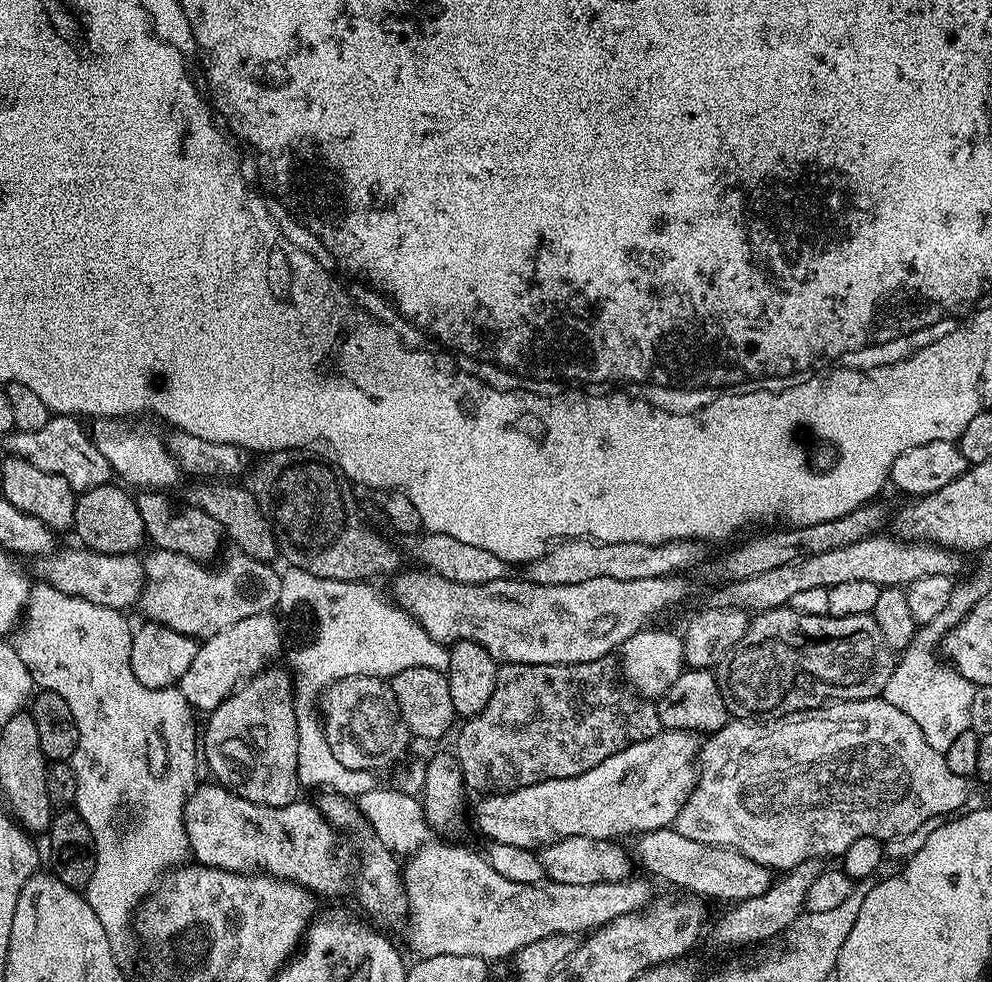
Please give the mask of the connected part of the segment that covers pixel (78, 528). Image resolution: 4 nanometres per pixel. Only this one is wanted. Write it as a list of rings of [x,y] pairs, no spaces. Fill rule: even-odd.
[[[109,482],[77,495],[72,528],[80,539],[77,541],[83,547],[102,554],[127,556],[135,553],[136,547],[146,540],[142,516],[138,514],[136,496],[127,487],[116,482]]]

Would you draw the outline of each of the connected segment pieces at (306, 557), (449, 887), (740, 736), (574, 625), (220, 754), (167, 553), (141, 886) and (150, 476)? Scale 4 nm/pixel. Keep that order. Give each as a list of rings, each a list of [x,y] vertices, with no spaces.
[[[287,448],[281,452],[270,452],[259,457],[260,460],[251,465],[246,473],[246,486],[250,490],[250,494],[254,496],[254,502],[258,502],[258,510],[262,510],[262,514],[267,518],[270,526],[276,535],[276,542],[278,545],[278,552],[281,557],[285,556],[287,563],[301,570],[306,570],[309,574],[317,575],[319,578],[330,578],[334,580],[349,580],[349,581],[371,581],[371,576],[388,576],[401,571],[400,556],[402,552],[399,547],[396,548],[379,532],[376,528],[371,528],[370,525],[364,521],[364,516],[360,513],[360,508],[356,505],[356,496],[354,485],[351,480],[347,479],[343,472],[336,467],[331,459],[319,460],[316,456],[311,456],[311,451],[301,450],[299,448]]]
[[[425,842],[415,849],[407,857],[406,863],[402,868],[402,877],[404,879],[404,893],[408,899],[408,919],[406,921],[406,929],[408,928],[408,944],[417,953],[417,957],[437,956],[438,954],[462,954],[463,956],[477,956],[489,962],[495,960],[504,960],[515,957],[521,948],[530,946],[530,942],[538,942],[544,938],[551,936],[570,936],[575,937],[576,932],[579,934],[587,934],[595,929],[600,928],[603,924],[609,924],[614,918],[625,916],[631,912],[638,912],[648,907],[650,897],[648,897],[647,879],[636,880],[637,878],[629,878],[627,880],[619,880],[618,882],[594,882],[586,886],[570,886],[569,884],[553,884],[551,882],[541,882],[539,884],[523,884],[522,882],[510,882],[510,878],[502,878],[502,874],[498,874],[498,870],[494,870],[494,866],[490,866],[487,859],[483,855],[480,856],[476,852],[471,852],[468,848],[455,848],[452,844],[432,844],[433,842]]]
[[[882,698],[838,700],[827,706],[807,708],[801,712],[791,712],[763,722],[729,719],[728,724],[722,726],[722,730],[711,733],[703,741],[698,757],[696,785],[686,798],[674,827],[678,834],[682,834],[682,838],[694,838],[694,842],[706,842],[710,846],[733,848],[762,866],[773,870],[787,870],[797,868],[799,864],[807,860],[820,860],[825,858],[824,856],[839,858],[844,855],[846,846],[850,846],[850,842],[854,842],[854,838],[869,836],[891,842],[895,836],[912,836],[927,820],[935,821],[937,818],[959,813],[965,807],[963,804],[968,800],[968,784],[970,784],[969,777],[954,774],[954,770],[950,770],[950,766],[946,766],[943,751],[930,746],[926,742],[922,730],[918,730],[918,722],[914,722],[914,718],[910,718],[910,714],[902,714],[902,710],[898,710],[898,706],[890,706],[890,702],[886,702]]]
[[[431,570],[416,571],[401,571],[391,581],[391,595],[395,603],[407,611],[437,643],[451,646],[457,640],[478,642],[478,646],[485,648],[500,664],[581,664],[611,657],[611,652],[613,655],[619,650],[626,638],[649,627],[655,621],[652,620],[655,616],[682,603],[688,596],[688,584],[680,574],[662,578],[634,578],[634,582],[622,582],[618,578],[593,578],[574,586],[538,586],[527,578],[463,584],[450,582]]]
[[[268,666],[247,683],[226,697],[207,717],[208,725],[202,728],[202,760],[208,763],[215,783],[223,784],[229,792],[238,794],[262,806],[286,806],[297,799],[301,791],[298,778],[298,726],[289,669]]]
[[[161,548],[149,551],[149,556],[143,557],[144,579],[146,581],[144,592],[140,595],[138,608],[145,612],[147,619],[153,624],[165,624],[170,630],[178,630],[178,634],[186,634],[197,642],[209,640],[212,635],[225,630],[234,622],[250,615],[271,613],[279,602],[279,586],[281,573],[272,569],[271,563],[250,558],[239,550],[233,551],[233,556],[223,557],[224,565],[220,572],[216,566],[190,558],[186,554],[174,554],[170,550]]]
[[[36,582],[29,587],[22,627],[14,636],[16,653],[32,676],[33,685],[66,698],[66,706],[70,706],[78,726],[78,746],[70,761],[78,782],[74,808],[89,827],[95,848],[93,873],[82,894],[110,934],[127,928],[129,931],[137,907],[161,877],[189,859],[184,807],[189,792],[198,784],[198,724],[196,728],[194,710],[179,687],[151,688],[134,678],[134,670],[130,670],[134,628],[124,616],[127,615],[123,611],[98,606],[86,598],[62,594],[54,586]]]
[[[96,418],[91,421],[90,435],[98,450],[102,450],[102,458],[106,458],[113,473],[117,477],[121,476],[119,479],[133,489],[172,490],[182,479],[182,473],[175,458],[168,453],[165,437],[148,428],[139,428],[136,424],[128,423],[132,422],[125,422],[120,418]]]

